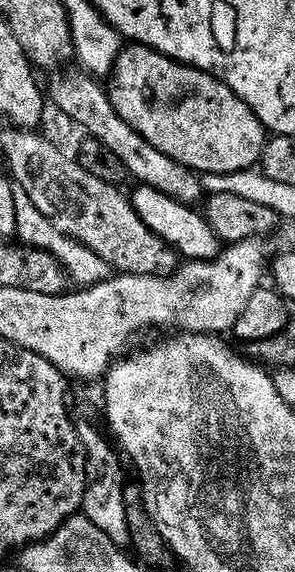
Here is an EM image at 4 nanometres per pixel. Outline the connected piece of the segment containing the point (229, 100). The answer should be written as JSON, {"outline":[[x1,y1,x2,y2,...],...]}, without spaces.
{"outline":[[128,43,123,46,112,68,112,75,106,85,108,98,114,103,114,111,122,115,150,147,158,147,162,155,182,163,197,175,255,170,264,154,264,146,270,136,258,119,258,115,235,93,226,82,213,77,211,73,196,69,193,65,184,65,181,61,170,59,148,45]]}

